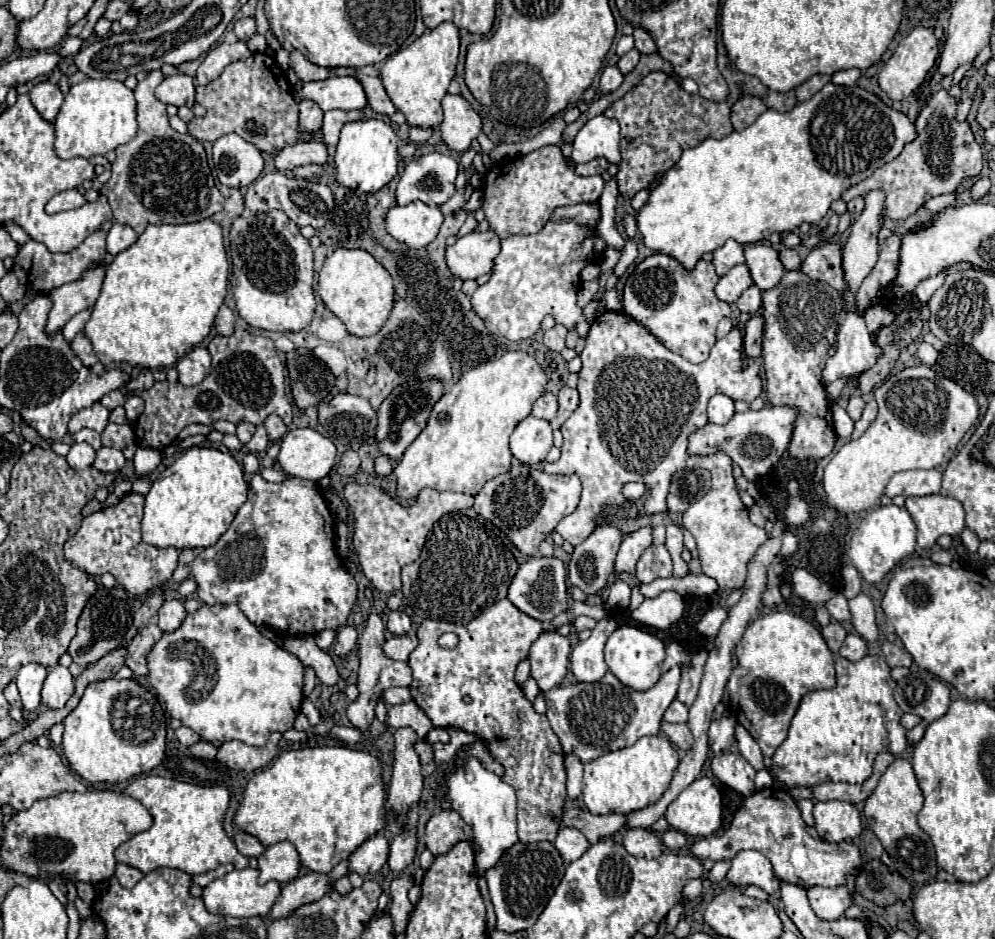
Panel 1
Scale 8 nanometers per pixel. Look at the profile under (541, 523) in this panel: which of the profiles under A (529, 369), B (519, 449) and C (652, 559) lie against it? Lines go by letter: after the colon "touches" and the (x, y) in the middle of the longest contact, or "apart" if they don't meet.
A: touches (493, 478)
B: touches (527, 464)
C: apart

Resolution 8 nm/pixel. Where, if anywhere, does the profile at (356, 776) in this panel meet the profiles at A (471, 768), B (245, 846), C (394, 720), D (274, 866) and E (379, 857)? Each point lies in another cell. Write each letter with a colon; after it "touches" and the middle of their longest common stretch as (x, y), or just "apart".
A: apart
B: touches (254, 835)
C: apart
D: touches (294, 847)
E: touches (361, 844)

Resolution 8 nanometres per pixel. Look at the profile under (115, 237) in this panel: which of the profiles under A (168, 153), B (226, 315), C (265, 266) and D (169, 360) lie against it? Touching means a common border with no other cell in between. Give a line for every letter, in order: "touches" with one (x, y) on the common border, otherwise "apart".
A: touches (129, 226)
B: apart
C: apart
D: touches (127, 247)

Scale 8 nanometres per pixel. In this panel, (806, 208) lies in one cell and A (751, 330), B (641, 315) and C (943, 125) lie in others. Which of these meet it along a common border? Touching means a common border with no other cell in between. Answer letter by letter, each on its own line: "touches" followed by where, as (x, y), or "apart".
A: apart
B: touches (676, 259)
C: touches (882, 166)

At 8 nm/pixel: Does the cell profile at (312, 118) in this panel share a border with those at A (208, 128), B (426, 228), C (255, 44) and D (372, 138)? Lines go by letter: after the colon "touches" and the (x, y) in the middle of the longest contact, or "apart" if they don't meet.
A: touches (298, 123)
B: apart
C: apart
D: apart

